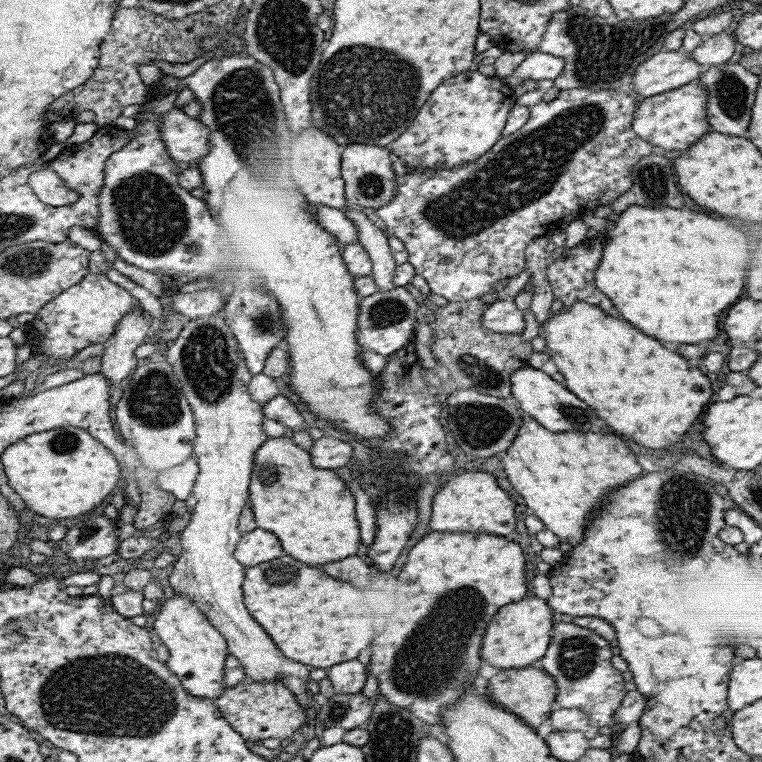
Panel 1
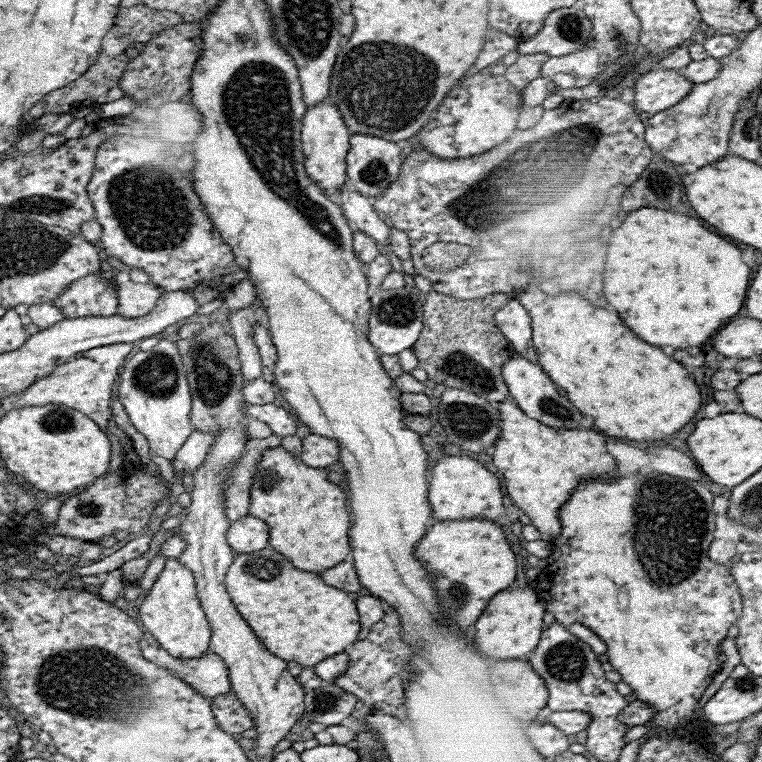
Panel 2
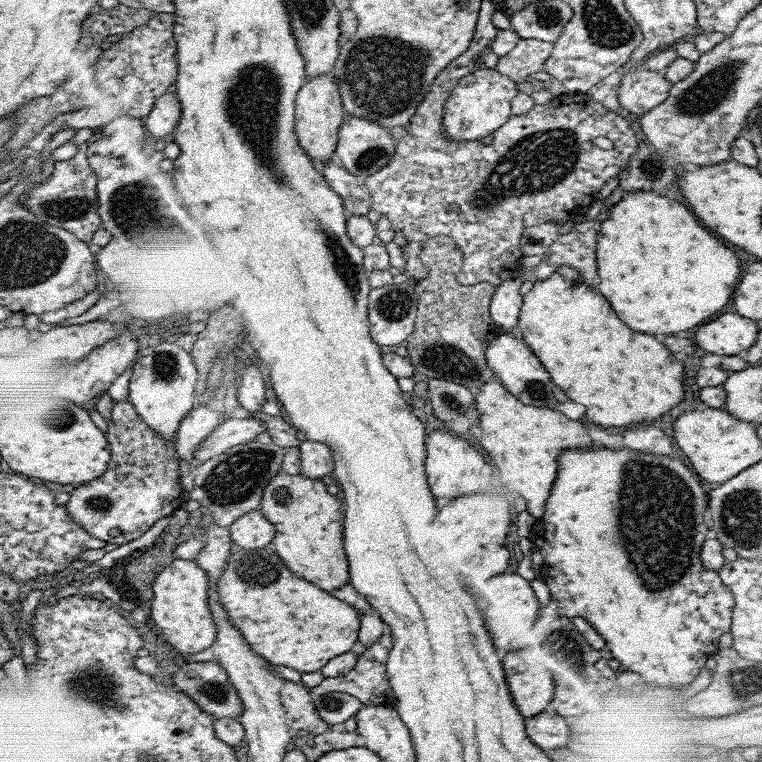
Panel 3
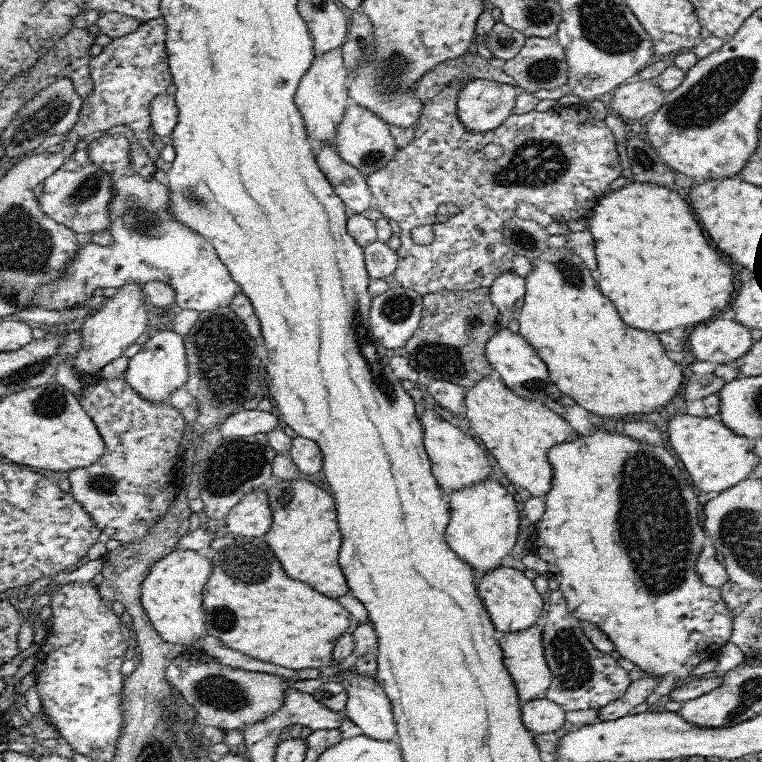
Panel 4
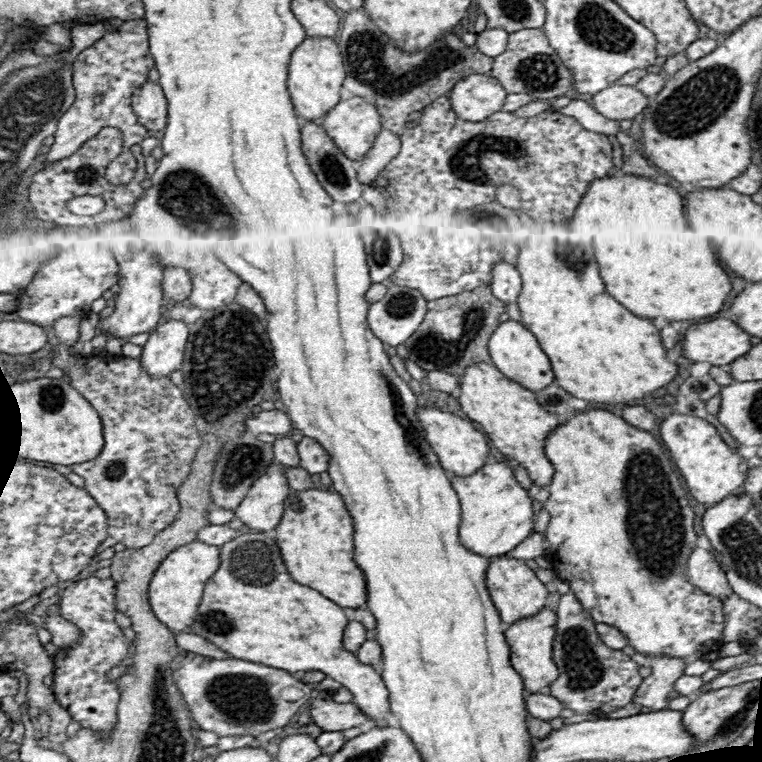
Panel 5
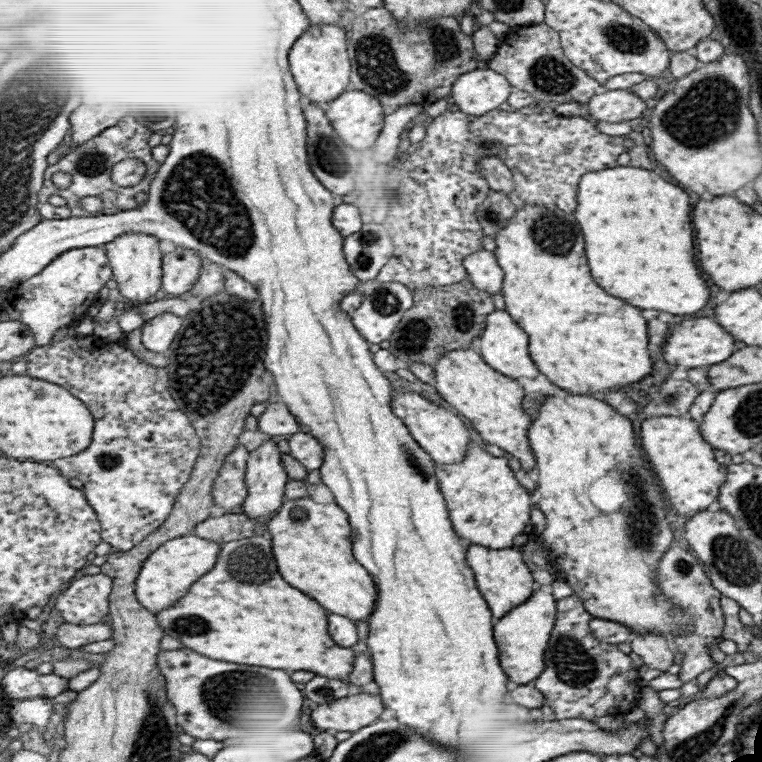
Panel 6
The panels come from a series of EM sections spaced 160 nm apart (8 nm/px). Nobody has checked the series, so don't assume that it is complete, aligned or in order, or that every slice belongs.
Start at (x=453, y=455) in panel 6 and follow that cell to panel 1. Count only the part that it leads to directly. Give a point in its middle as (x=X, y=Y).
(x=471, y=502)

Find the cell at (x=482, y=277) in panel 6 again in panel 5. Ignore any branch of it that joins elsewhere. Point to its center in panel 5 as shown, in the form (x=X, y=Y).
(x=505, y=285)

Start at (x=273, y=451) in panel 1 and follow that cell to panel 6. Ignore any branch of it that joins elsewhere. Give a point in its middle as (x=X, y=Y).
(x=313, y=542)

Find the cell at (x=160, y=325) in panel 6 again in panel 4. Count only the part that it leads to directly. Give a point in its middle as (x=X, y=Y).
(x=162, y=365)

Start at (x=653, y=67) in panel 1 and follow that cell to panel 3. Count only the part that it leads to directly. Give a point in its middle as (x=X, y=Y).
(x=641, y=91)

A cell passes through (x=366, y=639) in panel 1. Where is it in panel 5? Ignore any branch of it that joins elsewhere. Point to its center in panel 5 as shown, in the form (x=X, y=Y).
(x=252, y=609)

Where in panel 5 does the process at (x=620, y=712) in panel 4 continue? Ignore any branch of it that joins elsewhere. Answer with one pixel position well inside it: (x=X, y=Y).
(x=652, y=693)

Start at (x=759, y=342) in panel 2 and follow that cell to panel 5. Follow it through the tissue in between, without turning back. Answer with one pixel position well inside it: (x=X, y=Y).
(x=719, y=342)

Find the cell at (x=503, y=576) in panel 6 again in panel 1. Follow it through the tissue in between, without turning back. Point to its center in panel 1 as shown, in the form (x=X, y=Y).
(x=518, y=635)

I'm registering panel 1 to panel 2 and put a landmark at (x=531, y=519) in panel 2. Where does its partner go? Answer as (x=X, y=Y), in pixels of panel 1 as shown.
(x=537, y=512)

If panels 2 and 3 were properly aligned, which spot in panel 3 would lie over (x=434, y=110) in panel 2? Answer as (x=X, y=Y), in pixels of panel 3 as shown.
(x=430, y=105)

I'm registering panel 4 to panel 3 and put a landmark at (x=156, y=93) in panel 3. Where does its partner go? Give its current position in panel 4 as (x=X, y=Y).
(x=161, y=98)

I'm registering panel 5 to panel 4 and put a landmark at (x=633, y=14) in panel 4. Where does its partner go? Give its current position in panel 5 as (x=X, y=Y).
(x=626, y=14)

